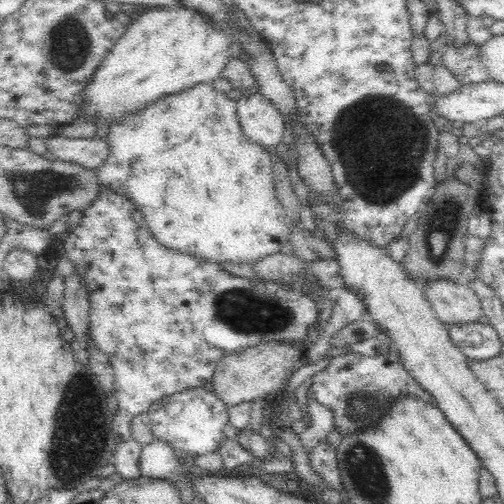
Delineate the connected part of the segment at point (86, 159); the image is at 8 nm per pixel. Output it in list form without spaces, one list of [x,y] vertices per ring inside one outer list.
[[[49,136],[46,150],[57,159],[82,165],[86,169],[97,169],[110,154],[110,145],[106,138],[70,138]]]

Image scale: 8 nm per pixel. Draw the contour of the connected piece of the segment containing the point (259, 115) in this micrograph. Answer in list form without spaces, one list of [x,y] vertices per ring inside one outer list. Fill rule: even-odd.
[[[259,92],[244,95],[237,100],[237,117],[242,132],[266,150],[274,151],[281,142],[285,118]]]

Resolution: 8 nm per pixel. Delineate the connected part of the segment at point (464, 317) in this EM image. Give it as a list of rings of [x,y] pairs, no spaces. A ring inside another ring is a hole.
[[[448,279],[430,281],[422,286],[432,311],[445,325],[478,322],[483,315],[478,296],[468,286]]]

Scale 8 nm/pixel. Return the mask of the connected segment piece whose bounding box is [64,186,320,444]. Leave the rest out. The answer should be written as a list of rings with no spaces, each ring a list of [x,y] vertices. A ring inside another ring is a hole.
[[[108,186],[100,188],[98,198],[86,208],[82,221],[78,224],[77,228],[69,232],[67,241],[64,244],[64,255],[68,261],[74,265],[74,274],[78,275],[88,291],[88,303],[90,303],[89,312],[89,334],[91,340],[98,347],[98,351],[106,354],[109,359],[110,365],[113,369],[113,395],[118,403],[118,411],[113,414],[112,433],[114,433],[114,441],[116,444],[131,439],[131,422],[138,413],[146,412],[151,404],[157,400],[170,396],[175,392],[182,392],[189,388],[202,387],[205,383],[209,382],[216,371],[218,362],[227,355],[239,352],[244,348],[256,346],[259,342],[264,341],[290,341],[295,346],[303,346],[308,338],[308,328],[317,324],[318,309],[316,301],[312,299],[312,292],[320,290],[320,283],[318,279],[312,275],[312,272],[306,270],[303,275],[303,282],[300,285],[292,285],[292,283],[276,283],[274,281],[266,281],[260,278],[257,284],[252,283],[250,280],[240,278],[238,276],[231,276],[227,271],[216,264],[198,259],[194,255],[180,253],[161,246],[147,228],[146,222],[143,217],[136,211],[136,207],[132,201]]]

